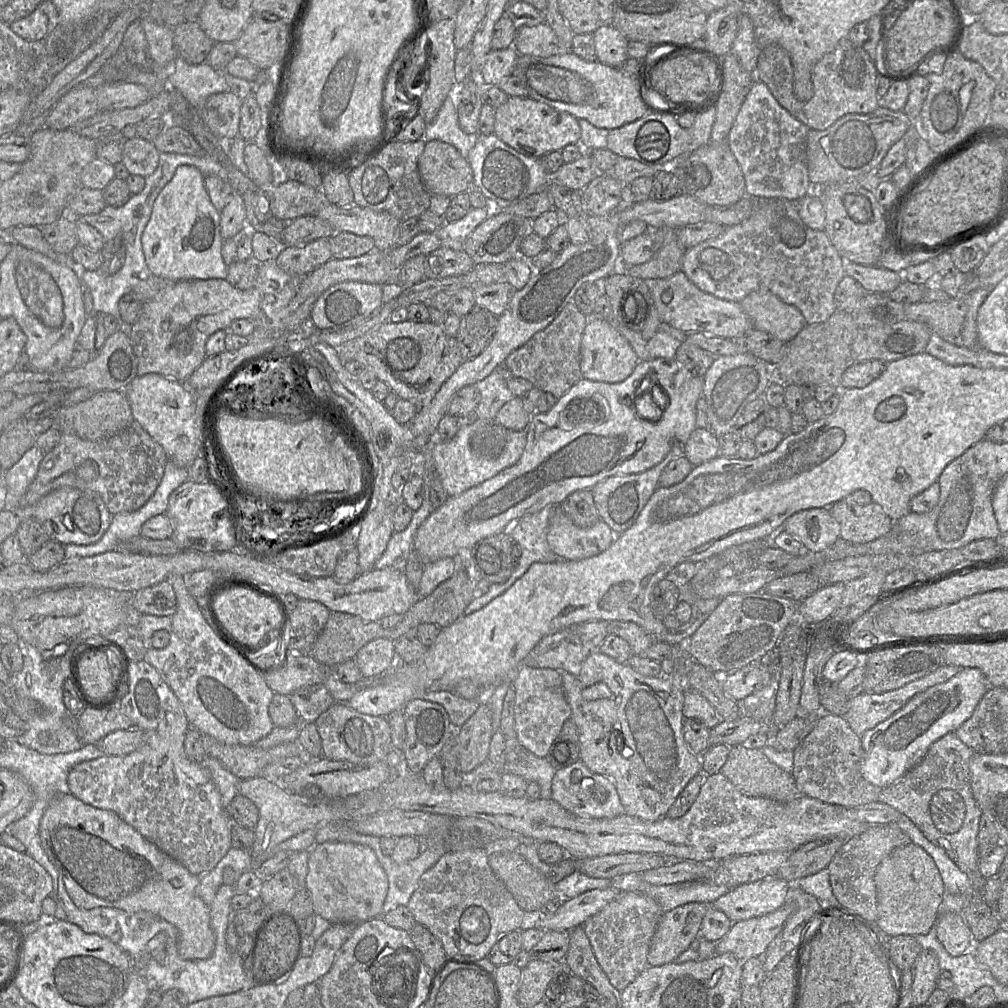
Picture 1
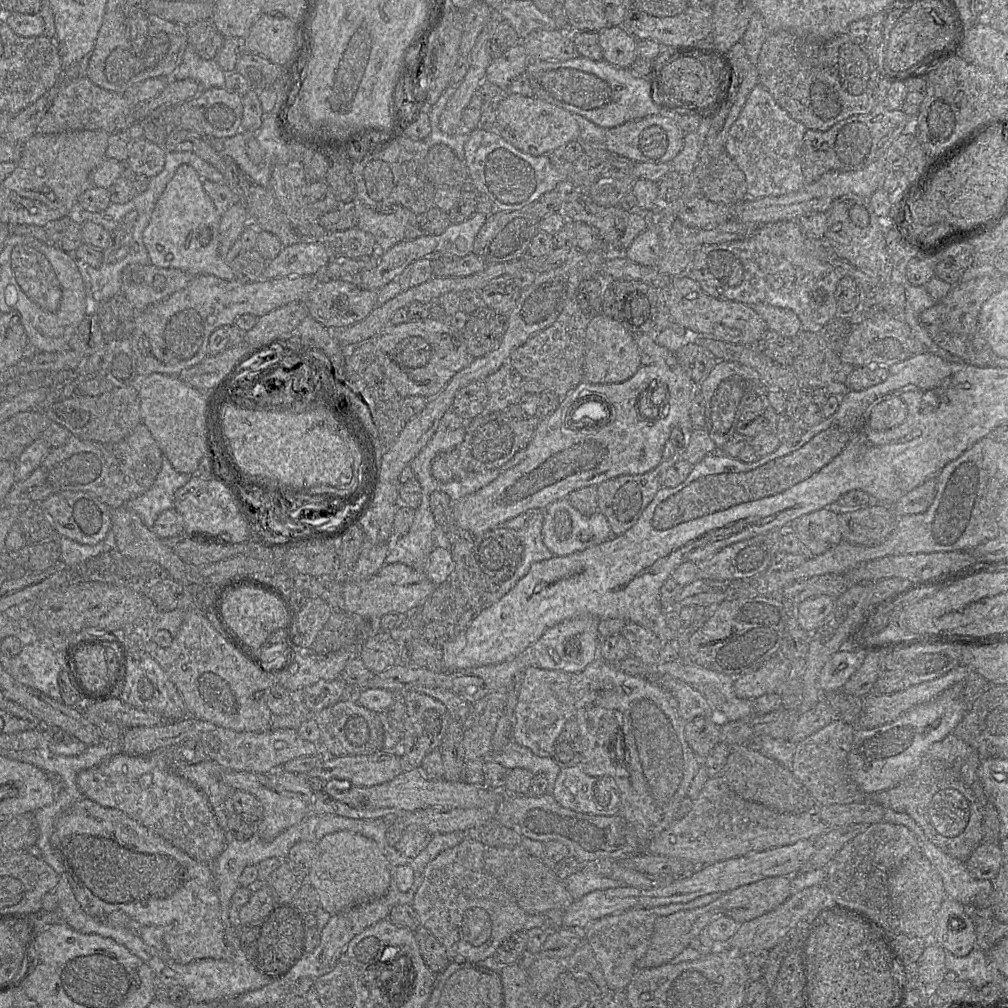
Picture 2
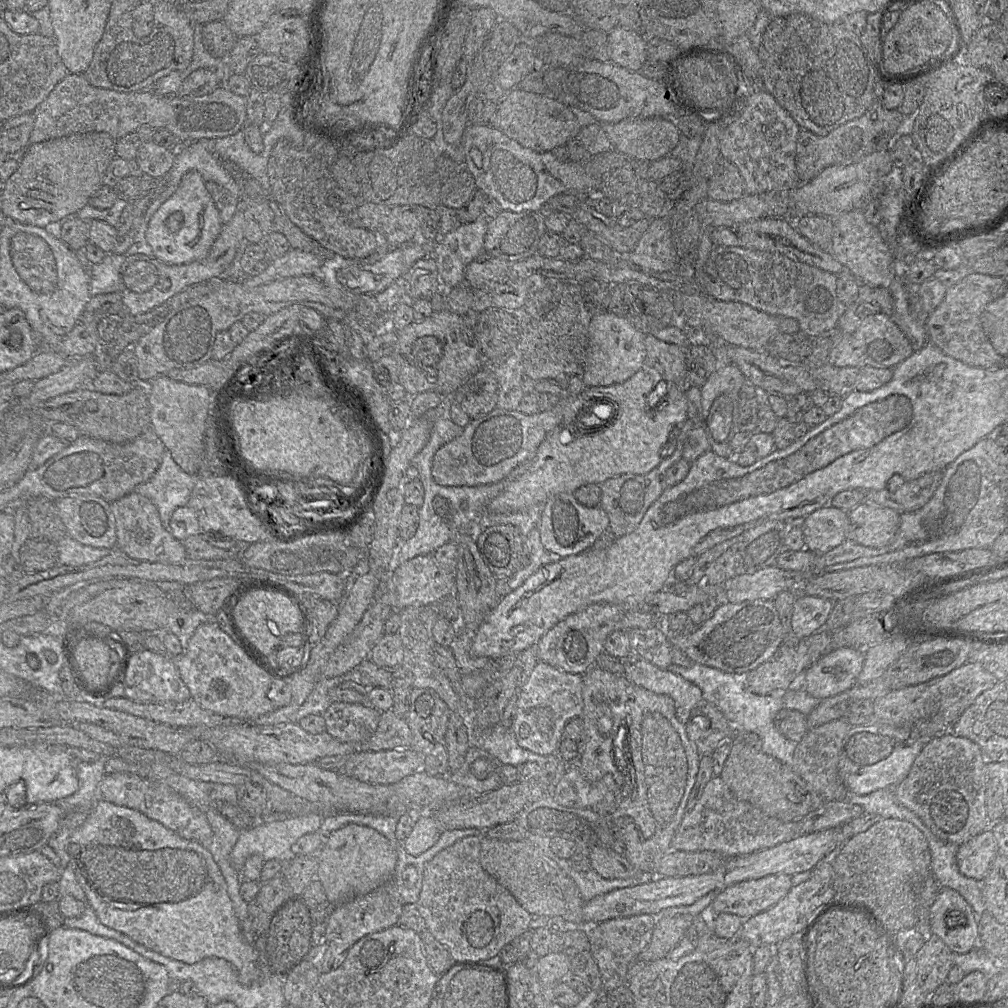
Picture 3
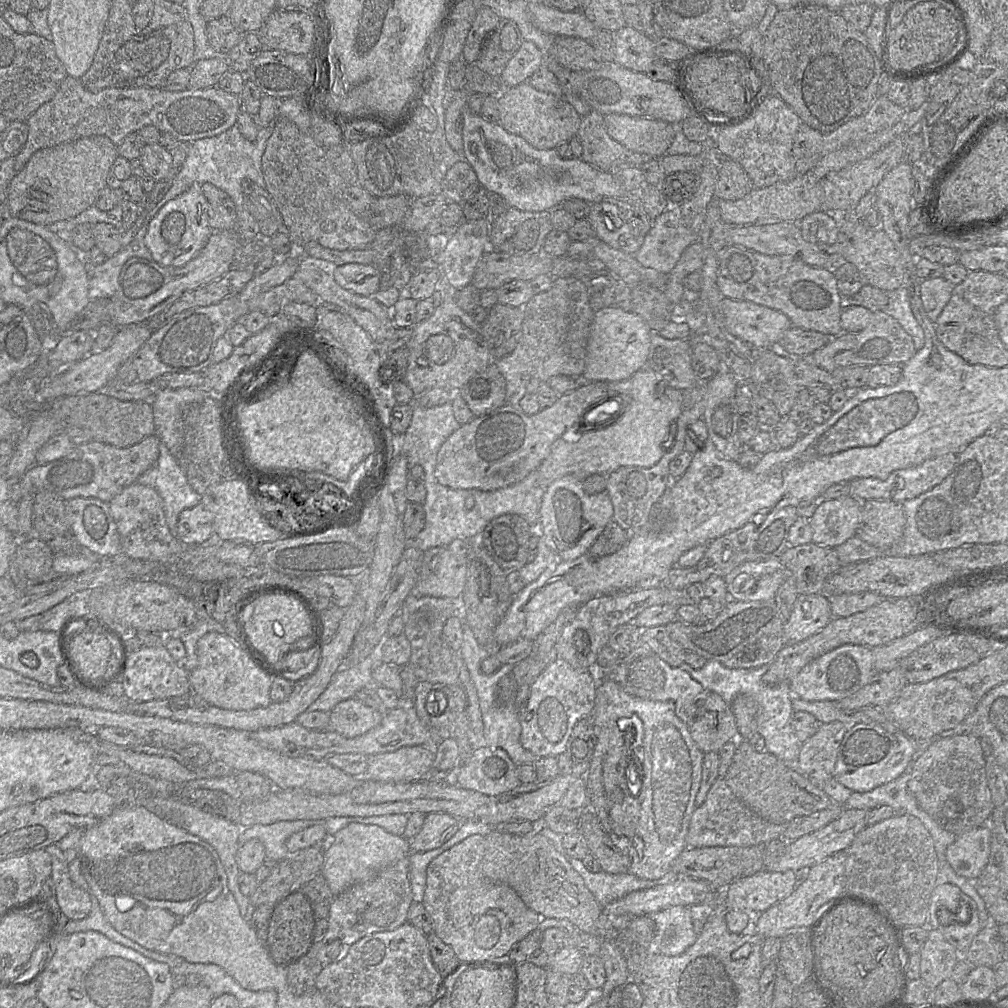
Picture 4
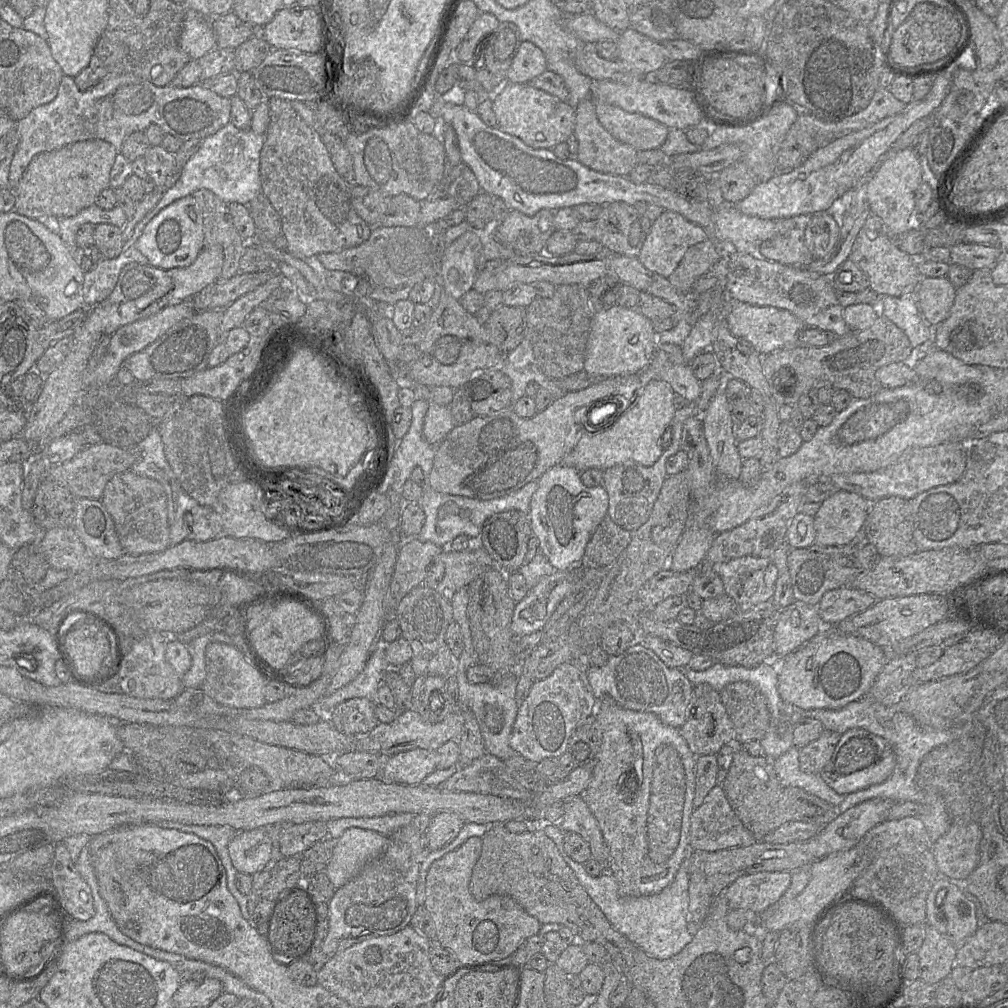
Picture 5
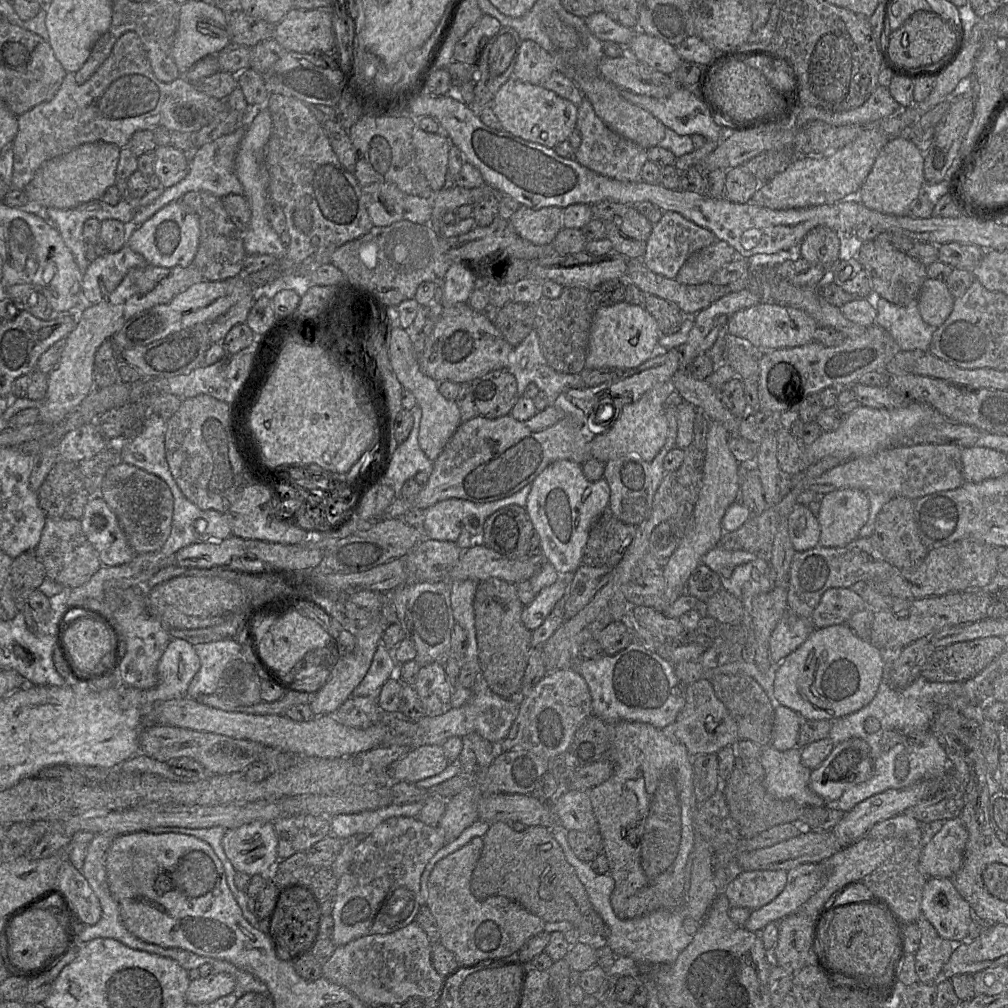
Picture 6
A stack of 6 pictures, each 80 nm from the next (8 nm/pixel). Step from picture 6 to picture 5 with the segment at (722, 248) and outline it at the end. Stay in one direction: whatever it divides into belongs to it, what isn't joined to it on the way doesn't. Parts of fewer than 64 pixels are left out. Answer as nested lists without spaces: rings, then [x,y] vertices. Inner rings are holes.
[[[708,238],[691,246],[667,279],[677,290],[688,292],[692,290],[695,281],[707,273],[718,259],[715,242]]]

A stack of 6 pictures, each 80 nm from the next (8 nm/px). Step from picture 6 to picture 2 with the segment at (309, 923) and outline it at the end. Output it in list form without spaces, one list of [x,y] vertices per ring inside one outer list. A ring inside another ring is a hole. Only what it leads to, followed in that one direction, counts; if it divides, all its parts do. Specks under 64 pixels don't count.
[[[292,905],[276,906],[267,919],[262,923],[257,939],[256,968],[270,978],[285,975],[304,953],[305,927],[303,915]]]

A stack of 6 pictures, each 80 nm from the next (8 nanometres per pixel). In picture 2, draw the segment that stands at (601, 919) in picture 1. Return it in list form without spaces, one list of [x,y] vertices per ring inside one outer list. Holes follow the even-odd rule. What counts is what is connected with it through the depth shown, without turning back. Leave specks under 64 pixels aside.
[[[632,909],[602,917],[581,930],[584,942],[590,945],[610,991],[625,991],[637,970],[637,961],[649,948],[656,919],[658,916],[653,909]]]

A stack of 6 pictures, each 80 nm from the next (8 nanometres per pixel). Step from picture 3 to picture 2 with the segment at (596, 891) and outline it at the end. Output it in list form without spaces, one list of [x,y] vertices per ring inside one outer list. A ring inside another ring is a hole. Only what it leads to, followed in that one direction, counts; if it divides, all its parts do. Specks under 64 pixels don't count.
[[[586,866],[582,871],[570,875],[563,883],[573,900],[579,900],[593,891],[628,886],[623,882],[600,875],[589,866]]]

